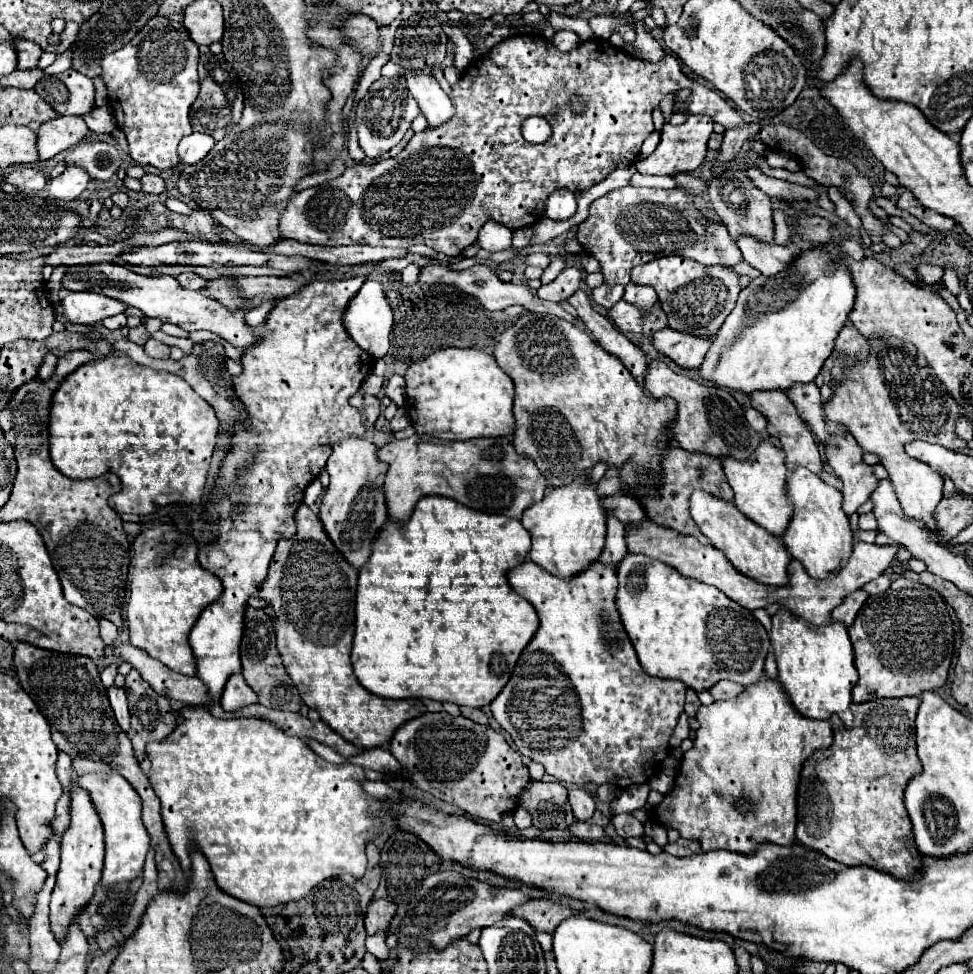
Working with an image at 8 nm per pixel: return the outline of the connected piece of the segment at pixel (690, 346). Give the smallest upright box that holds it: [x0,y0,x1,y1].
[654,328,714,370]

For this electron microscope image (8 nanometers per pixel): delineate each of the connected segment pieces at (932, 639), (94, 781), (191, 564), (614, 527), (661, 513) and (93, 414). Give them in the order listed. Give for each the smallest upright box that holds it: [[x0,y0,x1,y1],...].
[[848,578,954,704],[76,772,150,886],[124,523,224,676],[600,512,628,566],[642,448,732,544],[48,352,218,516]]

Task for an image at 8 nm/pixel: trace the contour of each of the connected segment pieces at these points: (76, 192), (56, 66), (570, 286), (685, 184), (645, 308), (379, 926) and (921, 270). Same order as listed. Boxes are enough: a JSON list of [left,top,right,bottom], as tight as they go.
[[46,166,90,200],[44,50,73,75],[538,268,582,302],[674,174,708,196],[624,284,658,314],[364,900,396,934],[916,264,944,284]]

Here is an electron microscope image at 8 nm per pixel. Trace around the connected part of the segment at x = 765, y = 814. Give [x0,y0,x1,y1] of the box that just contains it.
[654,676,830,854]

